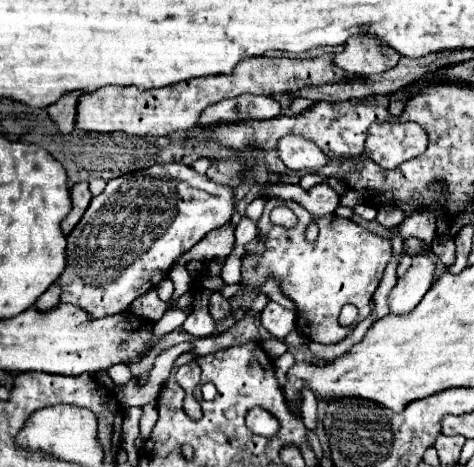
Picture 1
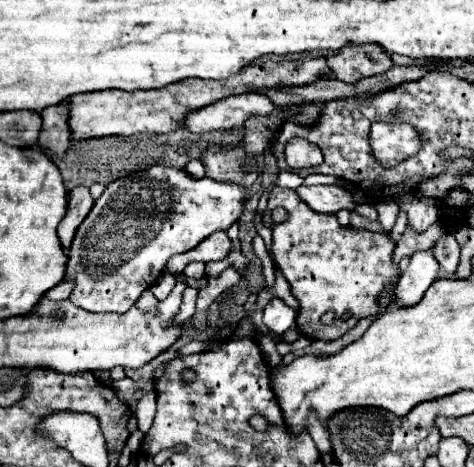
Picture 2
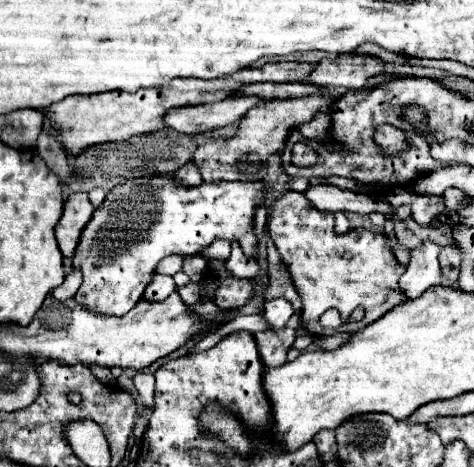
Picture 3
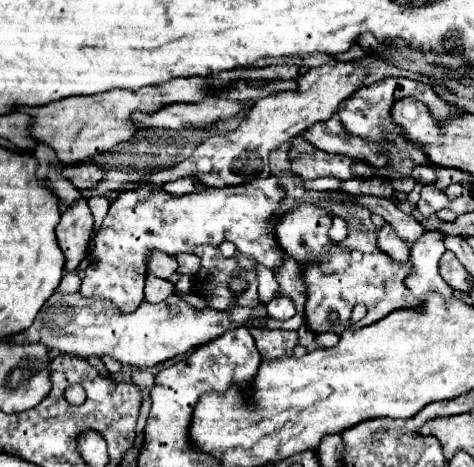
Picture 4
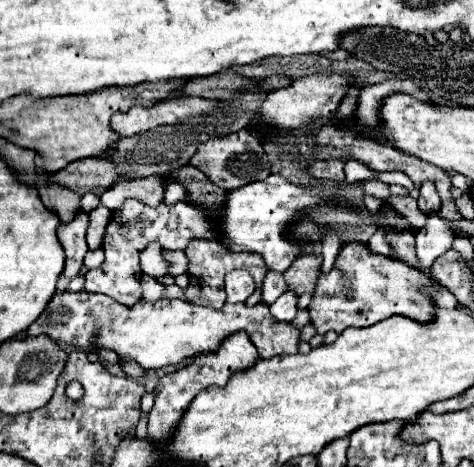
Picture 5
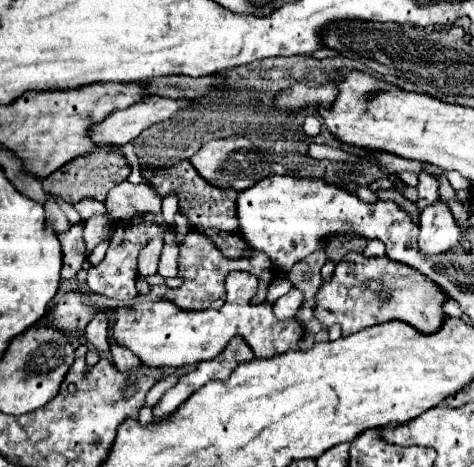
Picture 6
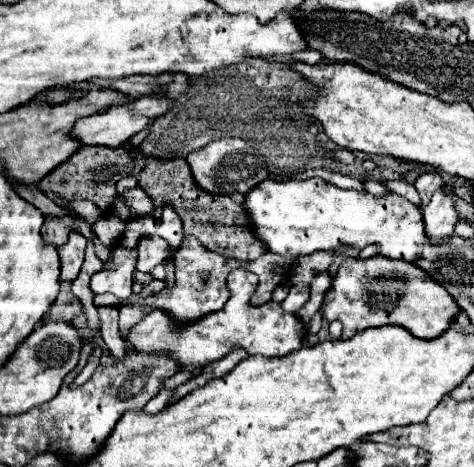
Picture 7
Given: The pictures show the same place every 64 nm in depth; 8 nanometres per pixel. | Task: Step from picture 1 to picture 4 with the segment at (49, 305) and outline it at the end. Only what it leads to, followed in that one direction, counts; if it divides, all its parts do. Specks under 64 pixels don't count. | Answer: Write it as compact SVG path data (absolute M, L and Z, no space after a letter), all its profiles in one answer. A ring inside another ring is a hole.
M80 266L74 270L74 272L68 272L64 278L62 278L62 282L60 282L60 286L58 286L58 294L74 294L74 292L78 292L78 288L80 288L80 282L82 282L82 270L80 270Z

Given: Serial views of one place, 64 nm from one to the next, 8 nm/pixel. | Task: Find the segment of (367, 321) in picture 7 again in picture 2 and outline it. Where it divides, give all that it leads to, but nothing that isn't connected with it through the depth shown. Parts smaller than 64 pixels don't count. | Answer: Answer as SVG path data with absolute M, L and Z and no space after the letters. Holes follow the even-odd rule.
M280 188L272 194L272 200L264 212L262 224L272 226L272 248L270 258L274 266L290 282L292 296L300 302L298 320L302 320L302 334L310 340L336 340L344 336L346 330L354 328L360 316L372 316L378 312L378 296L382 288L400 276L398 268L392 264L394 244L388 234L378 234L362 228L340 226L334 214L312 212L294 190ZM280 198L280 206L288 210L290 218L282 224L272 224L272 200ZM332 310L336 314L334 322L326 326L322 316ZM350 310L352 318L342 322L340 316Z

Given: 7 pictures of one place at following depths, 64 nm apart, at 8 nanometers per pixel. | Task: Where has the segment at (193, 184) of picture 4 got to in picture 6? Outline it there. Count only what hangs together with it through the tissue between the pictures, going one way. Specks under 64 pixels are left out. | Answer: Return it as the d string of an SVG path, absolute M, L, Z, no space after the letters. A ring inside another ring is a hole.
M170 192L170 194L164 196L164 200L162 200L162 214L164 214L166 222L172 222L176 212L178 212L178 194L176 194L176 192Z

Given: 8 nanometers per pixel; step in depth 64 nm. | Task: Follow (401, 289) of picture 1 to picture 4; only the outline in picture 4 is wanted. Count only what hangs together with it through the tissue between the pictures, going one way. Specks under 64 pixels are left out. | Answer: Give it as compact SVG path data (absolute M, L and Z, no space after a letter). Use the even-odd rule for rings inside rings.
M428 232L412 246L410 252L412 270L404 278L404 284L412 292L412 296L422 298L428 290L436 290L444 296L452 296L452 288L442 280L438 272L438 260L444 252L446 246L442 242L440 232Z

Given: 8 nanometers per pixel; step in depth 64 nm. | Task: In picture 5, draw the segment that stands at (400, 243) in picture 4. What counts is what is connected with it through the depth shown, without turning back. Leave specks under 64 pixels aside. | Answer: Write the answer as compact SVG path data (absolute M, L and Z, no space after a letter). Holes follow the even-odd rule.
M378 228L376 234L370 238L368 246L370 246L370 250L372 250L374 254L394 256L394 248L388 244L388 230L386 230L386 228Z

